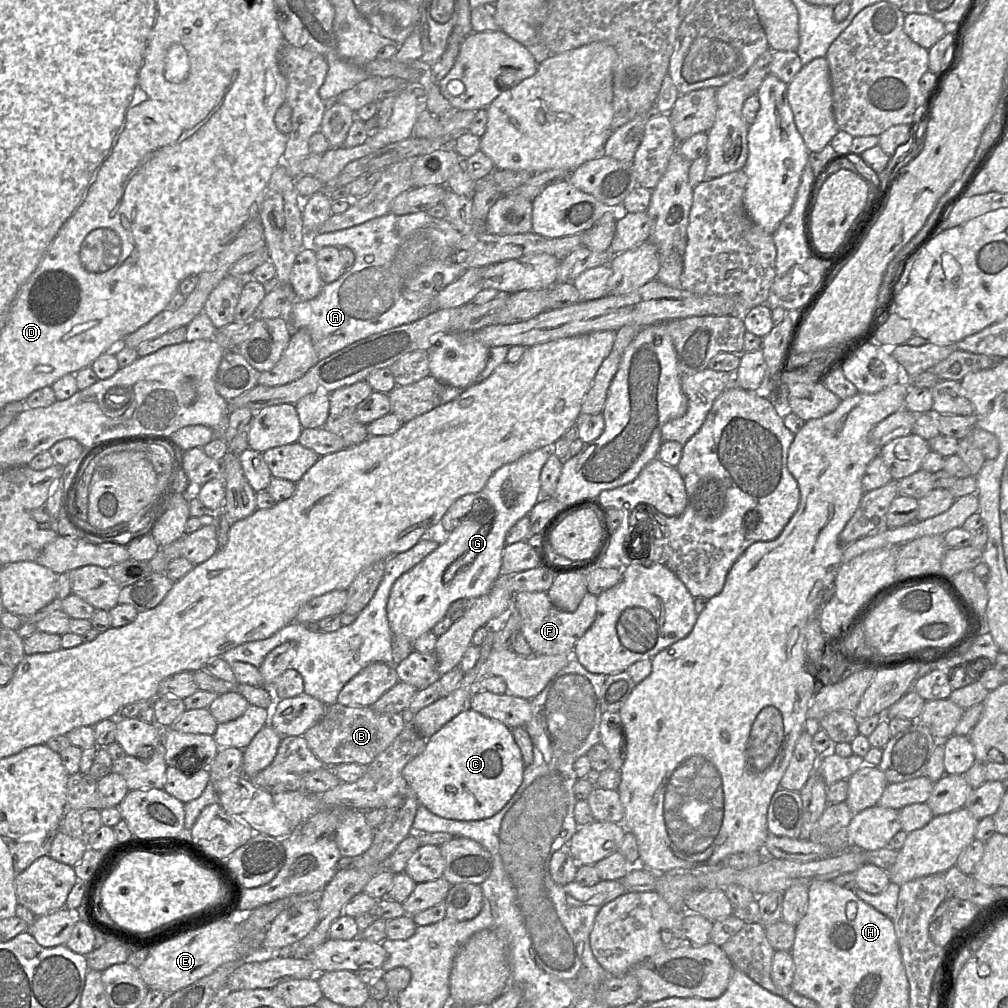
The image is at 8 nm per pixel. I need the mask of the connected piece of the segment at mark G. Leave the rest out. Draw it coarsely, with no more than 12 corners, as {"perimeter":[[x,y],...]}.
{"perimeter":[[542,447],[496,470],[469,519],[393,584],[393,636],[414,641],[486,595],[505,537],[541,494]]}

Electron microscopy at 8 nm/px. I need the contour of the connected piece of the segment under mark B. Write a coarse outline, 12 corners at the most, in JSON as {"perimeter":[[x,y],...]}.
{"perimeter":[[326,706],[302,736],[326,767],[369,765],[400,713]]}

